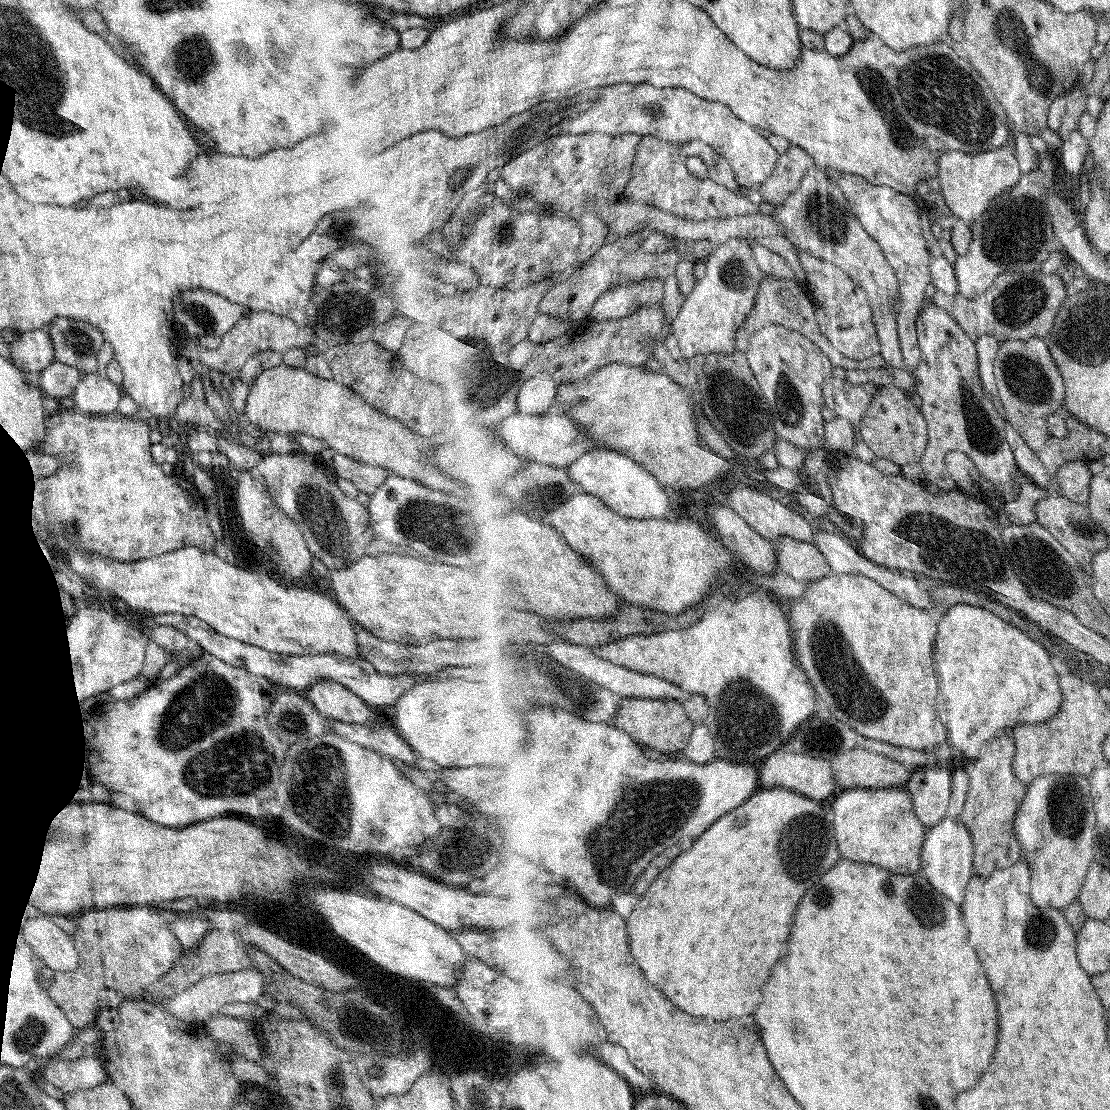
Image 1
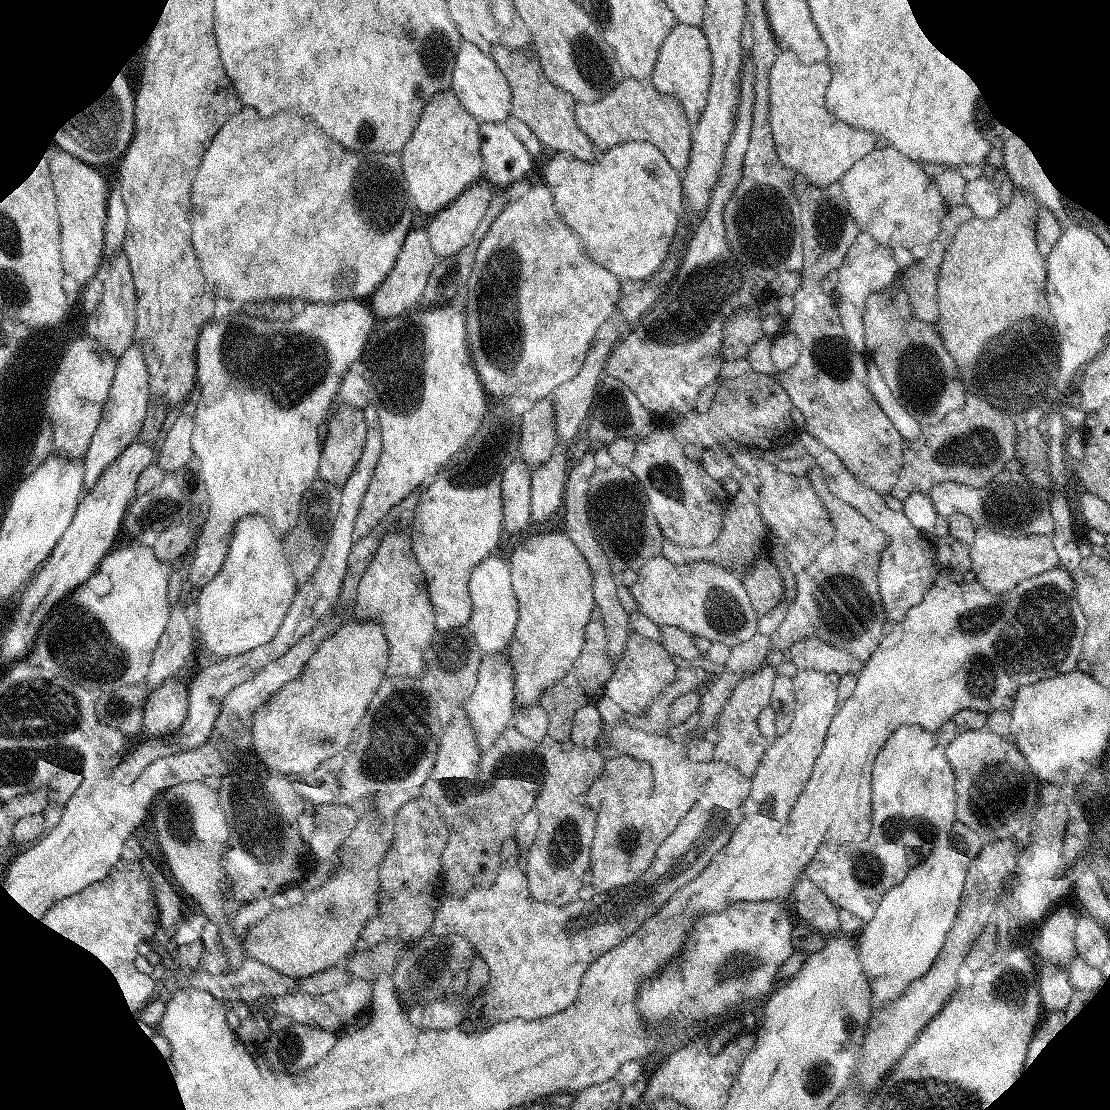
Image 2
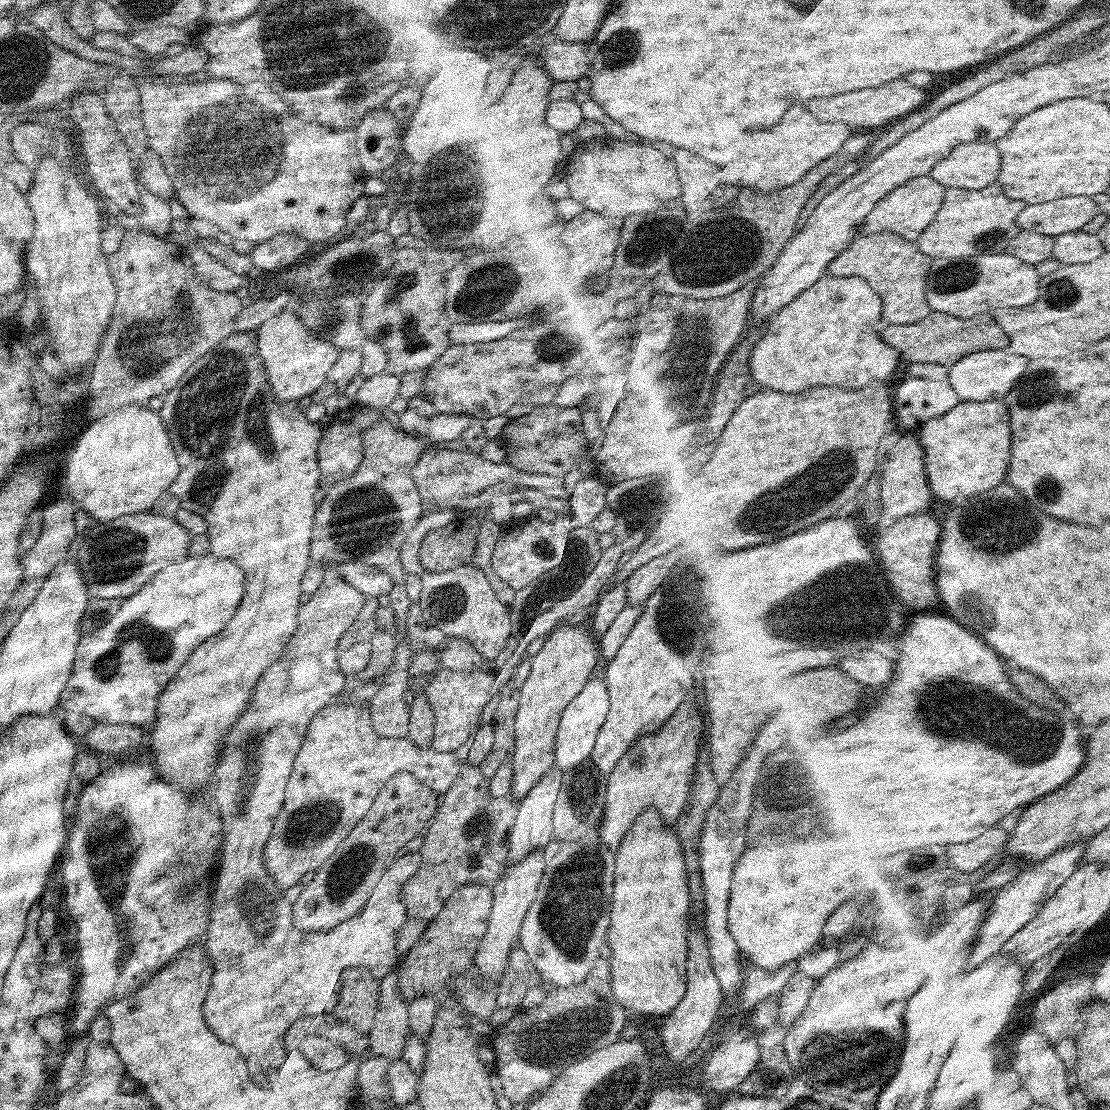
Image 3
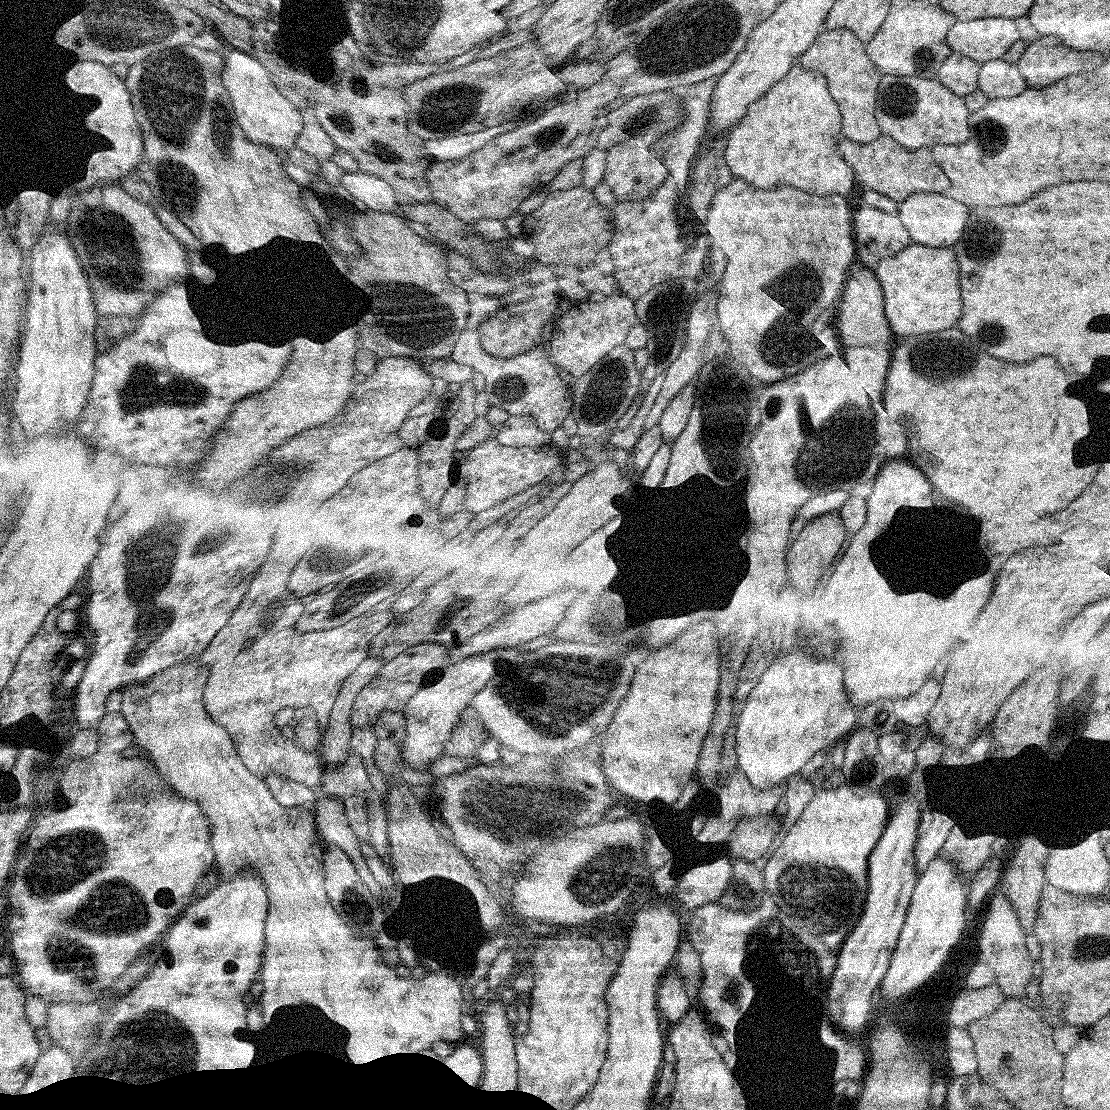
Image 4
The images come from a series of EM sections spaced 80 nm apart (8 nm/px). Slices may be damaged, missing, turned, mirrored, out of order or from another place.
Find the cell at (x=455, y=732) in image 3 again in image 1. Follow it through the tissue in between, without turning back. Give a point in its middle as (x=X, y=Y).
(x=633, y=298)

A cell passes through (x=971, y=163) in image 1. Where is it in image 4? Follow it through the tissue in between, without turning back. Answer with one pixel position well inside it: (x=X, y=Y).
(x=264, y=110)

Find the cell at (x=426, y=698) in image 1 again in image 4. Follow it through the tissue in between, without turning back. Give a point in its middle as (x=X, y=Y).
(x=796, y=707)

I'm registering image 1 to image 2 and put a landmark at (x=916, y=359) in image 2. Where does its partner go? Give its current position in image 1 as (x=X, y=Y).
(x=1037, y=396)

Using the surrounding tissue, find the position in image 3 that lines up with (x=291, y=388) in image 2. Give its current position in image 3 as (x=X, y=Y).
(x=942, y=726)

